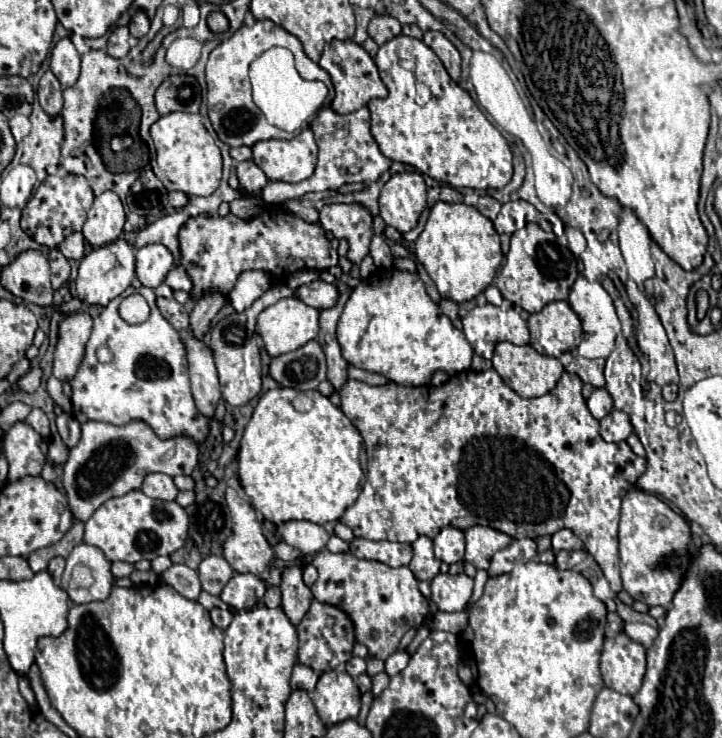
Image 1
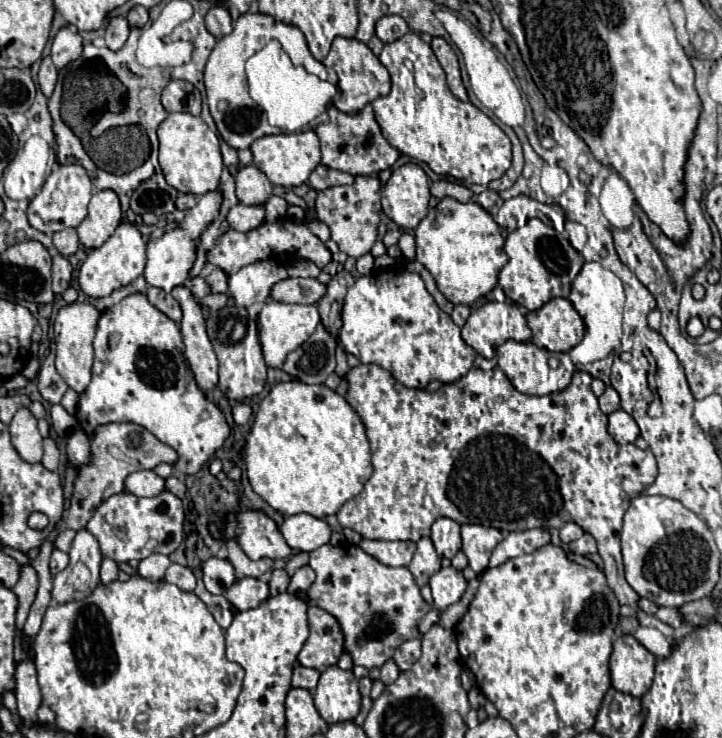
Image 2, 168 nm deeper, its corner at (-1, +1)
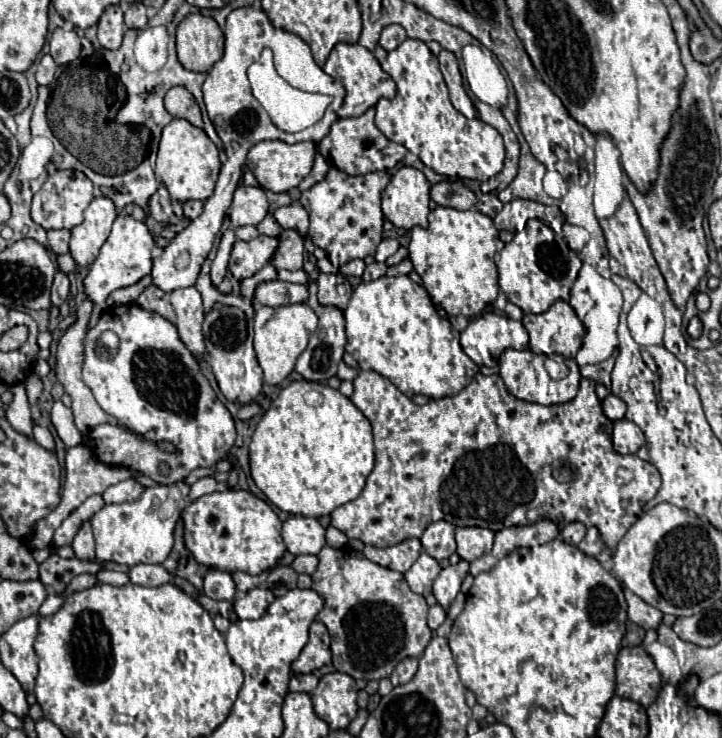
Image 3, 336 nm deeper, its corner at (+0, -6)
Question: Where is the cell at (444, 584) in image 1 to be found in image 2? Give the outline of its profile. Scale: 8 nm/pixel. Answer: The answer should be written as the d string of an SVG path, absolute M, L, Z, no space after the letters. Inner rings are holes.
M448 566L442 568L440 572L436 572L430 578L430 588L432 588L432 596L434 596L434 606L442 612L446 610L450 604L456 604L462 594L466 592L466 580L462 576L460 570Z

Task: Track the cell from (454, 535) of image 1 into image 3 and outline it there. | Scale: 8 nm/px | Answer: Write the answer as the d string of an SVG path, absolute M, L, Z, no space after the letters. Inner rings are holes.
M435 521L421 535L423 549L437 561L447 559L451 553L455 553L455 537L453 535L455 535L455 527L451 523Z

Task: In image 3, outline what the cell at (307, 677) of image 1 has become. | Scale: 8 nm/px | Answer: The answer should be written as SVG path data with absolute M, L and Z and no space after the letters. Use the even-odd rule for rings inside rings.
M309 673L309 675L293 675L289 681L289 691L303 691L303 693L311 693L317 687L319 679L317 675Z

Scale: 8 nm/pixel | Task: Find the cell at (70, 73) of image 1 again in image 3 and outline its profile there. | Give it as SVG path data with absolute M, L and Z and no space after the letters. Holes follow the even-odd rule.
M55 29L49 45L51 45L51 57L57 61L57 65L71 63L81 53L81 41L79 41L79 35L75 31Z

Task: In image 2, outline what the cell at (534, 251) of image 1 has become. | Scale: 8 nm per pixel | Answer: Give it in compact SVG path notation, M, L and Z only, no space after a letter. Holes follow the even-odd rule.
M532 218L526 226L514 230L506 238L504 252L508 254L508 262L500 270L498 284L514 304L526 306L528 310L542 308L550 298L568 298L570 286L584 264L584 258L570 246L568 238L560 236L552 226L546 226L538 218Z

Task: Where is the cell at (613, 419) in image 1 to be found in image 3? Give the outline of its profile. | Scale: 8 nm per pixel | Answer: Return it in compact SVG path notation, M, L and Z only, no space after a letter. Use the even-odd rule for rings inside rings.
M621 419L615 423L613 429L613 447L619 453L637 453L639 447L645 445L645 435L633 421Z

